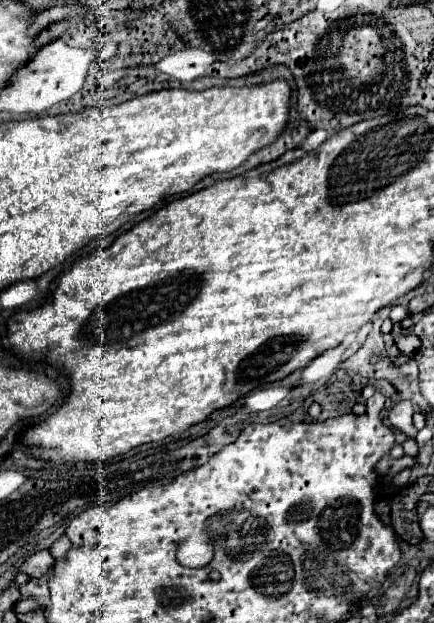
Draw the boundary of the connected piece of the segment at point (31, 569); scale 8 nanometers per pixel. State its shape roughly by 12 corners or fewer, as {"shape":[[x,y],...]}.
{"shape":[[48,550],[30,556],[20,572],[30,578],[42,578],[54,558]]}

